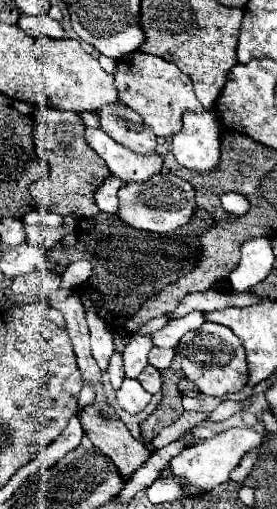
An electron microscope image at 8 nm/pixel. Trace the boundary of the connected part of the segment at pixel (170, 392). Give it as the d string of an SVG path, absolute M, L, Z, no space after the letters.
M172 362L170 368L162 370L162 400L156 406L156 410L140 424L142 430L142 442L150 444L158 432L170 424L174 424L180 416L182 416L182 402L180 402L180 390L178 390L178 382L184 378L180 362Z

